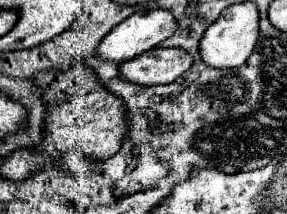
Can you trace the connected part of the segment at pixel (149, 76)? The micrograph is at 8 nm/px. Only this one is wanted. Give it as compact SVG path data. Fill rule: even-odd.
M153 48L119 66L119 78L139 86L157 86L181 76L193 58L181 48Z

